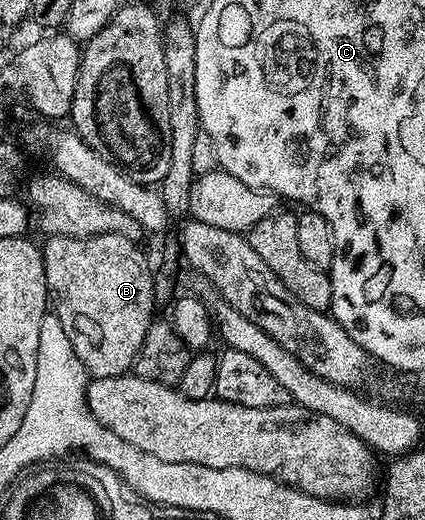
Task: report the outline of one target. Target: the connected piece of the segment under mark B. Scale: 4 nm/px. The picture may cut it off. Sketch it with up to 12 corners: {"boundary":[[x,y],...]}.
{"boundary":[[121,232],[51,235],[46,290],[93,379],[127,375],[155,319]]}

